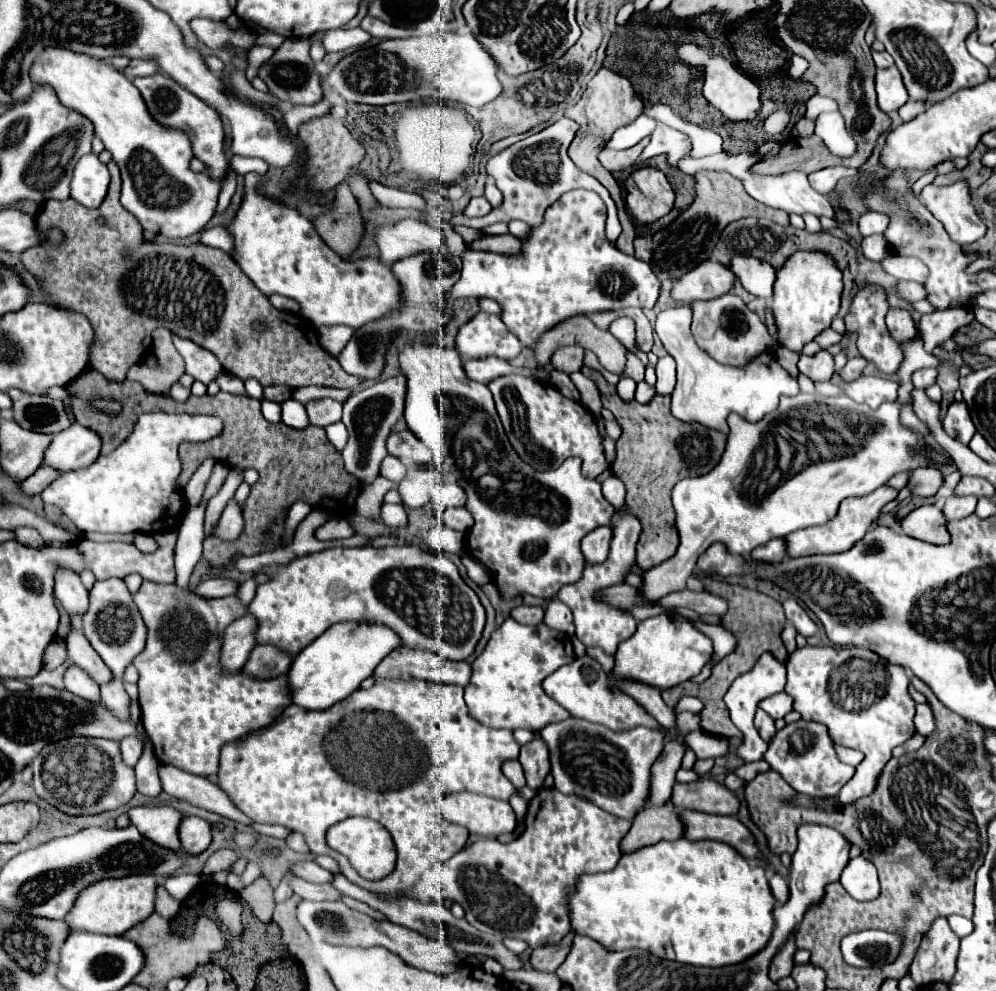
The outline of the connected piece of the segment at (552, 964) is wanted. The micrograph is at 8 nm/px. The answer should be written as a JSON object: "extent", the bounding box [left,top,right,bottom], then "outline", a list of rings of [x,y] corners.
{"extent":[530,930,576,972],"outline":[[[570,930],[554,946],[542,946],[542,948],[534,950],[532,952],[532,958],[530,958],[532,968],[536,968],[540,972],[556,972],[556,968],[566,960],[566,956],[570,952],[570,942],[574,940],[574,936],[576,936],[576,932]]]}

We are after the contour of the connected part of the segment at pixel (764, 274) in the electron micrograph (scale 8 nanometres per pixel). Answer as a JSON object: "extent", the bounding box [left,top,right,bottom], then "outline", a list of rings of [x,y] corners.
{"extent":[730,256,776,298],"outline":[[[738,256],[730,260],[730,270],[738,276],[742,286],[758,296],[758,298],[772,298],[772,286],[776,280],[776,270],[766,262],[750,256]]]}

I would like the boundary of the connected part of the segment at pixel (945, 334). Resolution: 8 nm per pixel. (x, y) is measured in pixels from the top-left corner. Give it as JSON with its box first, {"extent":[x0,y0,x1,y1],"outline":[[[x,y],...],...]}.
{"extent":[920,308,974,352],"outline":[[[966,308],[926,314],[920,322],[920,332],[922,332],[922,340],[926,342],[926,350],[932,352],[946,338],[952,338],[960,326],[970,324],[972,318],[974,318],[972,310],[966,310]]]}

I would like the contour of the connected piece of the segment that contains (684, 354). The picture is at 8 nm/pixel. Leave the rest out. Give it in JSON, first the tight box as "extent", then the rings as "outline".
{"extent":[656,306,800,432],"outline":[[[678,306],[672,310],[664,310],[656,320],[656,334],[662,344],[670,352],[670,356],[678,364],[678,382],[672,392],[672,414],[682,422],[700,422],[708,428],[716,428],[728,432],[726,418],[730,412],[740,414],[746,420],[760,420],[768,412],[778,408],[778,400],[782,394],[794,396],[800,392],[798,380],[790,376],[776,360],[774,350],[764,350],[746,366],[726,366],[710,358],[710,354],[702,352],[694,342],[690,332],[690,306]]]}

